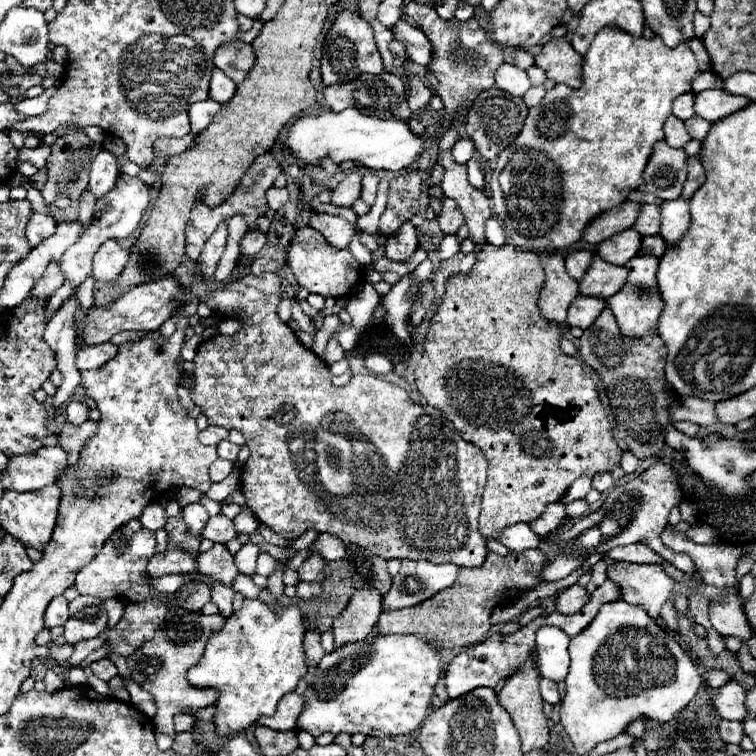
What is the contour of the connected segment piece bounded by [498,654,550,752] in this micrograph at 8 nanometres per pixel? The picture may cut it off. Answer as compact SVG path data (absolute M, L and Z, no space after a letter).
M534 654L526 660L526 668L520 668L516 674L512 674L504 688L498 692L498 702L500 706L510 714L518 734L520 734L520 742L522 742L522 752L534 752L534 750L542 750L548 746L548 718L542 710L542 696L540 696L540 672L538 672L538 666L536 666L536 660L534 660Z

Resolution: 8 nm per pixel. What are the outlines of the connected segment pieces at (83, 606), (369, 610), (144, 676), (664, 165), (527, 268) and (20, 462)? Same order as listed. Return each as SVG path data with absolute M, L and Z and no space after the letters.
M78 596L70 602L70 618L64 624L68 644L96 638L108 624L108 612L102 608L102 598Z
M372 588L356 590L350 598L344 612L334 620L334 650L350 644L366 640L368 634L374 630L378 616L382 614L380 596L372 592Z
M186 614L186 616L174 616L168 620L168 624L162 624L162 628L156 630L154 640L144 644L140 652L134 652L128 658L128 668L134 676L134 680L140 684L140 688L148 690L154 694L156 704L158 704L158 714L154 718L156 732L168 734L168 736L177 736L174 732L174 714L184 712L184 708L206 708L212 706L218 700L218 690L214 688L196 688L188 682L186 674L188 670L198 664L198 660L204 654L206 642L214 632L220 632L224 626L224 618L220 614L214 616L204 616L204 614Z
M664 140L654 144L652 158L644 170L642 192L654 194L662 200L674 200L680 196L686 180L686 152L668 146Z
M486 244L476 254L476 264L474 264L474 268L468 276L456 274L446 282L446 294L442 298L442 304L438 306L436 316L430 322L430 328L428 328L428 334L426 334L426 344L424 344L424 354L422 354L422 358L418 362L418 368L414 372L416 388L426 398L426 402L430 406L438 408L454 424L454 428L460 432L460 436L466 442L480 448L484 458L488 460L488 482L486 482L486 488L484 488L482 514L480 514L480 532L486 538L494 538L496 534L500 534L504 530L504 526L510 526L510 524L516 524L516 522L532 522L532 520L540 518L548 504L562 500L562 496L566 494L566 490L570 488L570 484L576 478L580 478L580 476L594 478L596 472L610 472L614 466L620 464L622 450L618 448L618 444L612 438L610 422L608 422L606 412L600 404L594 378L590 374L586 374L586 370L584 370L584 366L578 358L568 356L560 350L562 330L556 328L554 324L548 324L542 318L540 310L538 310L538 296L540 296L542 286L544 286L544 270L540 266L538 254L516 250L510 244L504 244L504 246Z
M42 446L32 454L8 458L2 470L2 488L28 492L56 484L60 470L68 466L60 446Z

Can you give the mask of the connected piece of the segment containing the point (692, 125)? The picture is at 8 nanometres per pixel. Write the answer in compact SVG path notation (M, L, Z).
M694 116L692 120L686 120L684 124L686 124L688 134L690 134L692 138L700 140L700 142L708 136L708 130L710 130L710 126L712 126L708 120L704 120L704 118L700 118L700 116Z

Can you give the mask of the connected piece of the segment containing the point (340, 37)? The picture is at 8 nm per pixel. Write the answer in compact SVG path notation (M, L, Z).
M342 10L330 28L324 48L322 48L322 82L324 84L342 84L356 80L360 74L380 74L384 70L382 56L374 42L372 26L362 20L356 12Z

